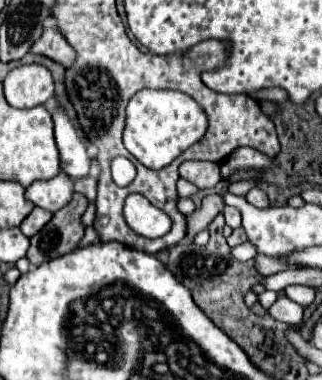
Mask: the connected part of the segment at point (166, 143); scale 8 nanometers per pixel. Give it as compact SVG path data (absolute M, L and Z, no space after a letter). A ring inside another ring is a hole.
M138 93L126 107L124 147L148 169L162 169L170 165L184 149L199 141L204 136L206 127L206 115L194 99L178 99L172 103L170 97L152 97Z

